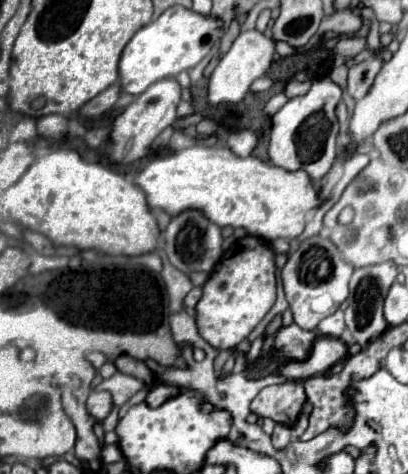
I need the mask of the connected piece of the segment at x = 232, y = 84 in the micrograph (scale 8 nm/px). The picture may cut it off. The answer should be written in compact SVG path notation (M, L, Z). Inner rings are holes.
M247 30L241 32L233 46L229 48L229 52L219 60L219 64L215 66L213 74L209 76L209 86L207 86L207 102L209 106L233 106L239 104L247 94L249 94L249 86L253 84L253 80L265 76L265 72L271 66L275 54L275 44L271 38L267 38L263 32L259 30Z

